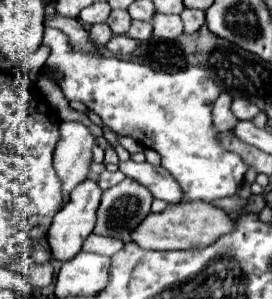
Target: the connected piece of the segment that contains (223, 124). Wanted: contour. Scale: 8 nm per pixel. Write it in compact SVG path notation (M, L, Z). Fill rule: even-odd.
M222 92L216 102L214 102L214 110L212 110L212 120L214 120L214 128L218 132L224 132L224 130L230 130L234 124L236 124L236 116L232 116L230 112L230 102L232 102L232 96Z

